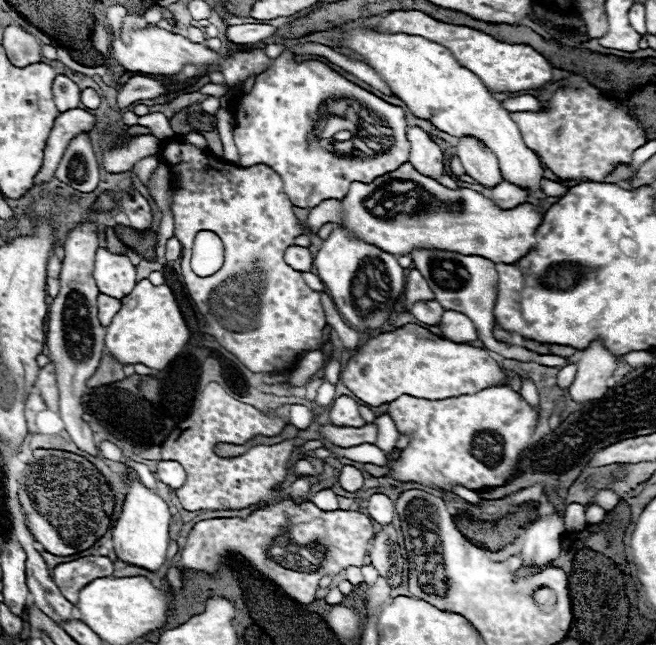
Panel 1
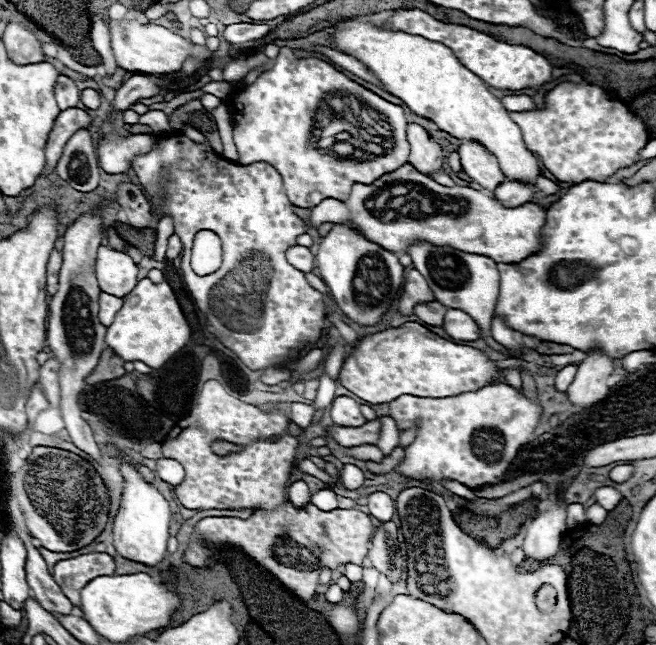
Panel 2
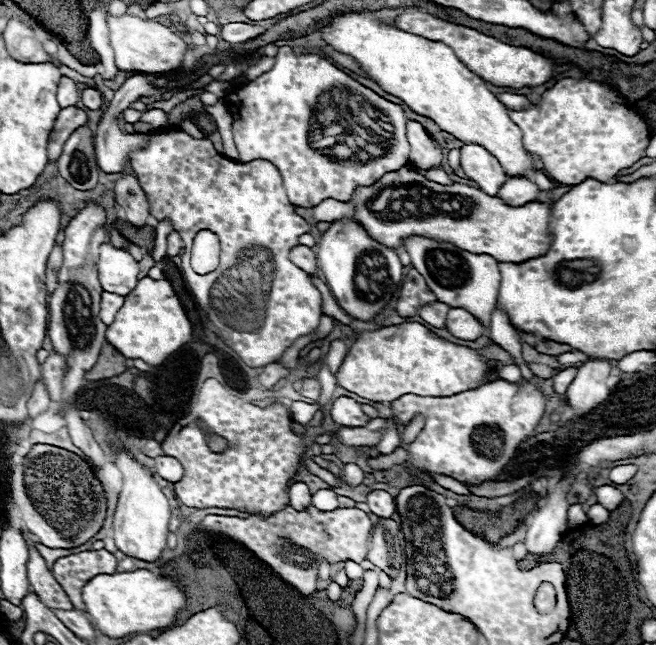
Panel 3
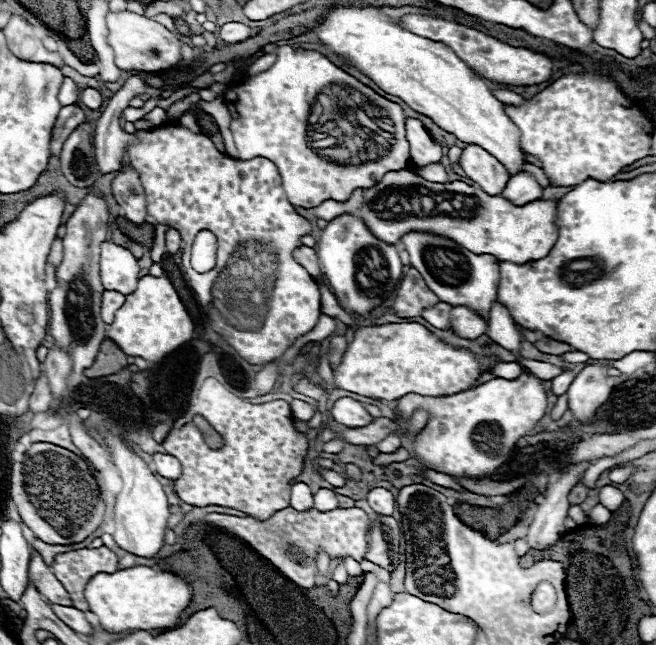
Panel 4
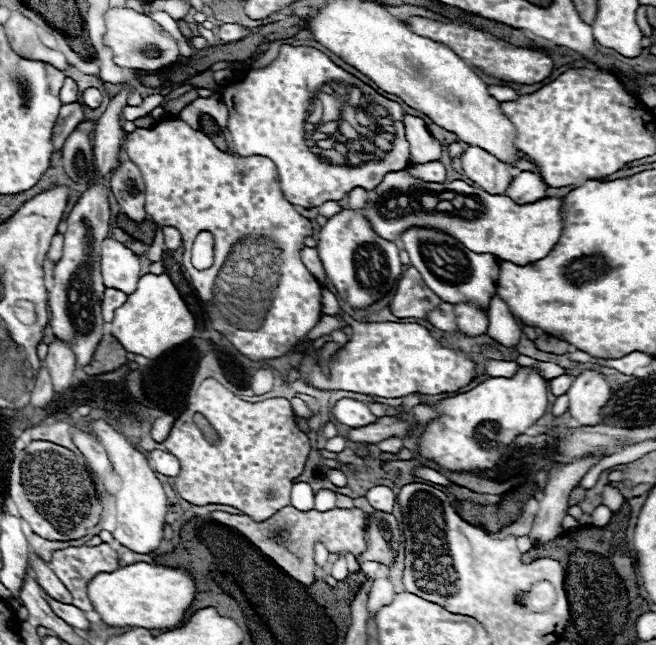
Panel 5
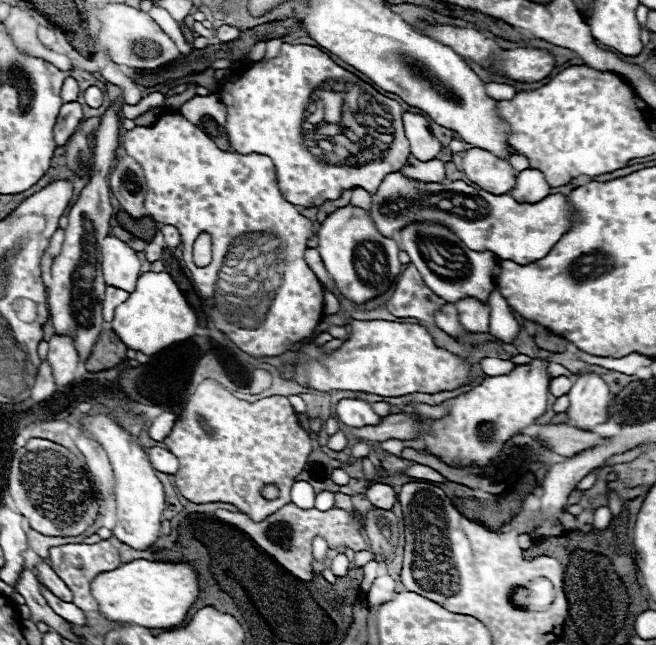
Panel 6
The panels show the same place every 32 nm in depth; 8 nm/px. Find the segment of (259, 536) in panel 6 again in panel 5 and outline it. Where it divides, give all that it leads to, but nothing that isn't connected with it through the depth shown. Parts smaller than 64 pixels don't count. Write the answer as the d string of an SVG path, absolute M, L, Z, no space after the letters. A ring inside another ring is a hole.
M286 506L264 522L254 522L246 514L228 514L220 510L212 512L208 518L246 536L256 548L262 550L262 554L272 558L274 564L278 564L288 576L292 576L294 580L306 586L314 582L314 542L316 540L322 540L326 548L336 554L352 552L354 556L358 556L366 550L366 538L364 538L366 514L358 508L352 508L352 510L332 508L328 512L320 512L320 510L302 512L294 506Z

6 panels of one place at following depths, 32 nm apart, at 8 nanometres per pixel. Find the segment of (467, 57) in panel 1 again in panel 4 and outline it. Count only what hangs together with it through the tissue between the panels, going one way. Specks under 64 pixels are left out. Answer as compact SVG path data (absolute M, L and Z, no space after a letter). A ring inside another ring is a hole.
M408 14L400 20L400 24L418 36L424 36L424 38L430 38L430 40L450 46L460 60L464 60L474 72L482 74L488 80L494 80L500 84L530 86L530 84L540 84L552 76L552 60L548 56L544 56L540 52L532 52L528 48L508 46L492 36L486 36L484 32L474 30L474 28L466 28L456 22L446 22L446 20L438 20L438 18L430 18L430 16L422 16L422 14Z

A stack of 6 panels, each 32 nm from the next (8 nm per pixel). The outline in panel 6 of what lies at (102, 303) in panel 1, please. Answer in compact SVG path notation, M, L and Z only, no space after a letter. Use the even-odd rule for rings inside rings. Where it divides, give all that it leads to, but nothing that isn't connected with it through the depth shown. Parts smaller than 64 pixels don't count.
M106 288L106 296L104 296L104 304L102 304L102 314L106 322L112 322L114 318L114 310L118 304L122 304L128 298L128 292L122 292L122 288Z

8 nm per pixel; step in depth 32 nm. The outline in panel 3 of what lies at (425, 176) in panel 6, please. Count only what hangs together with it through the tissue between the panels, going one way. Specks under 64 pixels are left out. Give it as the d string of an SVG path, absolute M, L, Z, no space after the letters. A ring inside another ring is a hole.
M442 166L430 168L430 170L422 170L422 176L426 176L428 180L434 180L434 182L438 182L438 184L452 184L452 180L448 178L448 174L444 172Z

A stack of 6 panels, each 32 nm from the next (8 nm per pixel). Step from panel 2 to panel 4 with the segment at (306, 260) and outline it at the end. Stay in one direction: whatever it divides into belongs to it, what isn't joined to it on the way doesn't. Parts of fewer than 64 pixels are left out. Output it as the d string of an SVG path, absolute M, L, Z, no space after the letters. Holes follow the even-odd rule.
M302 246L294 252L294 258L318 280L322 280L322 270L320 270L320 264L318 264L318 254L314 248L308 248L308 246Z

